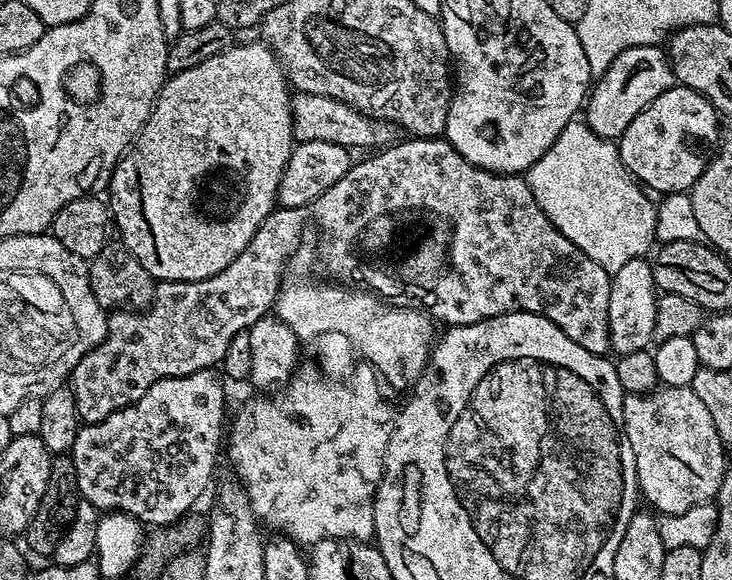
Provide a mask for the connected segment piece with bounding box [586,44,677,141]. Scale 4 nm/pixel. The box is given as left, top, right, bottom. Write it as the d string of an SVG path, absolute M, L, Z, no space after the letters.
M655 44L634 46L630 50L622 50L614 62L593 83L586 101L586 122L592 132L602 138L615 141L624 133L626 126L658 98L666 90L670 90L677 83L677 78L672 72L672 61L663 47Z

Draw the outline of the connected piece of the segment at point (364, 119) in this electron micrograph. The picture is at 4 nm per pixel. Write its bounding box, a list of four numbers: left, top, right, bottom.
[292,92,398,150]

